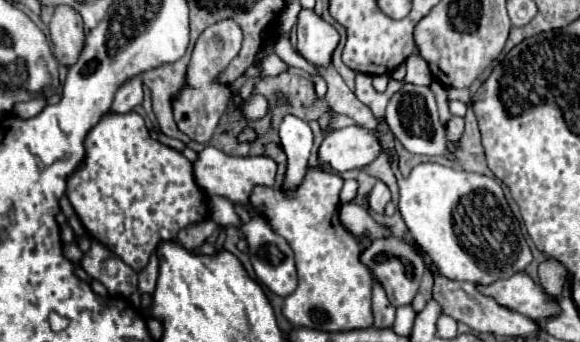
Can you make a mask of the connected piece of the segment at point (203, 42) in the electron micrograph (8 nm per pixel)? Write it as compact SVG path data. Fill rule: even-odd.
M231 19L219 21L211 27L207 27L207 31L203 31L203 35L195 43L189 71L187 71L187 85L181 91L179 101L173 103L177 127L185 135L189 135L193 141L207 143L211 139L221 115L227 111L231 91L227 85L219 85L215 79L227 67L227 63L239 53L241 43L243 43L243 35L239 31L239 25L231 23Z

